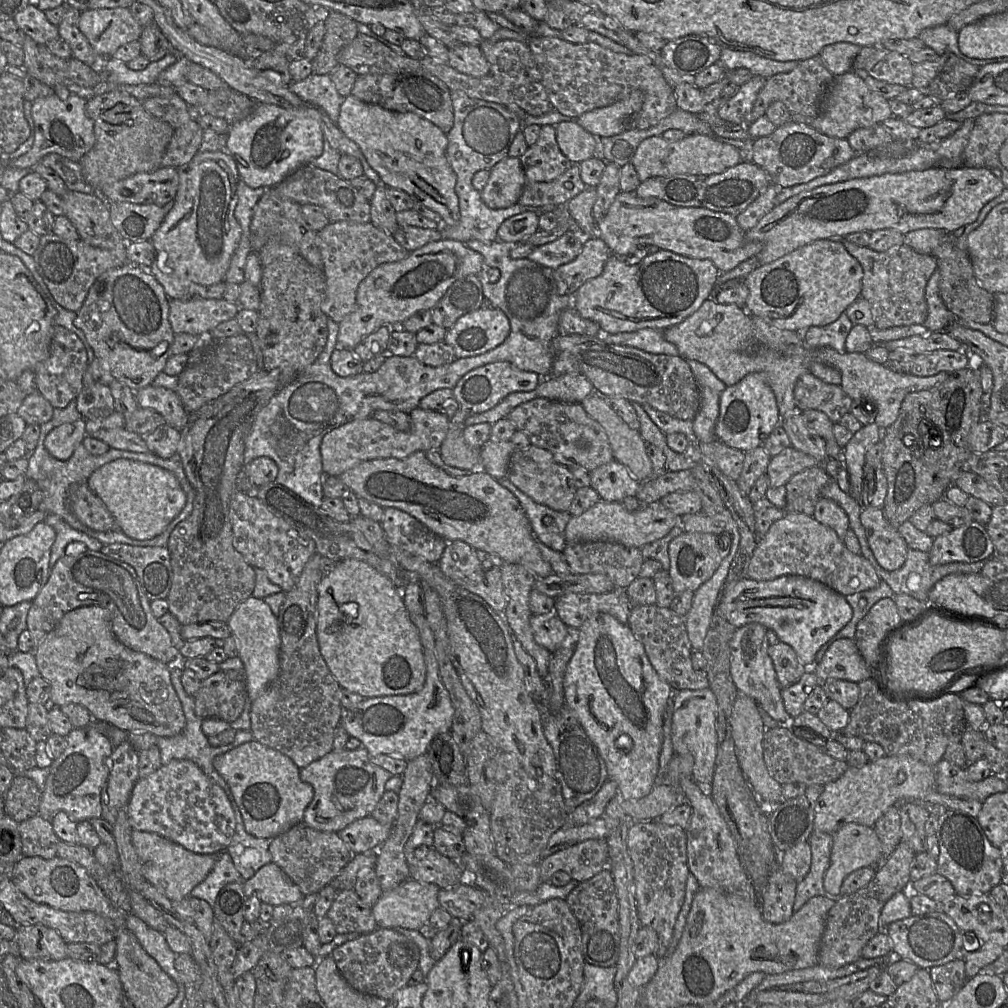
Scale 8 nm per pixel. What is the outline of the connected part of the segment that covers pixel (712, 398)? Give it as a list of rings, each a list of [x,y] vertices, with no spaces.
[[[686,360],[700,392],[700,408],[692,420],[694,432],[701,442],[719,441],[715,427],[719,415],[720,396],[727,385],[705,364],[697,360]]]

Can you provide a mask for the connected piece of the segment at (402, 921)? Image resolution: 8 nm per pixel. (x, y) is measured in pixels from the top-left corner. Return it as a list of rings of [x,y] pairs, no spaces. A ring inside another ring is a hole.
[[[411,878],[395,888],[382,894],[378,902],[372,905],[372,912],[380,928],[404,928],[419,930],[427,924],[432,912],[439,906],[438,893],[440,888],[435,884],[422,883]]]

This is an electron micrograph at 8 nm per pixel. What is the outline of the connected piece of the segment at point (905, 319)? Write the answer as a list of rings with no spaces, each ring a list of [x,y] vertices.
[[[845,239],[841,241],[863,269],[860,298],[867,300],[872,308],[874,328],[887,329],[897,326],[922,325],[928,315],[925,298],[926,286],[937,270],[932,255],[921,254],[908,245],[895,246],[885,252],[857,246]]]

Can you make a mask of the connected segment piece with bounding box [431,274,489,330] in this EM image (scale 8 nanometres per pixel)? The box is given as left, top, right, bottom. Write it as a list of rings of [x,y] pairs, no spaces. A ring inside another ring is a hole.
[[[476,274],[456,280],[431,310],[432,323],[450,329],[463,315],[487,304],[482,283]]]

